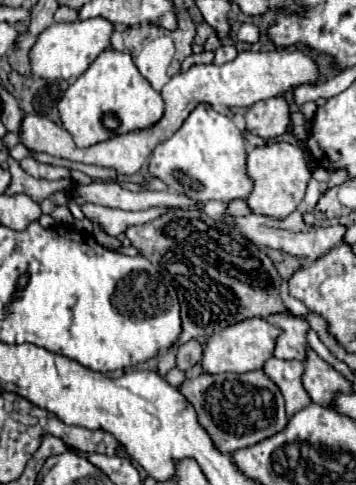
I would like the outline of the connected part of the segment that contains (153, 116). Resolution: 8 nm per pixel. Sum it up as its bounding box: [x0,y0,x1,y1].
[58,49,164,147]

